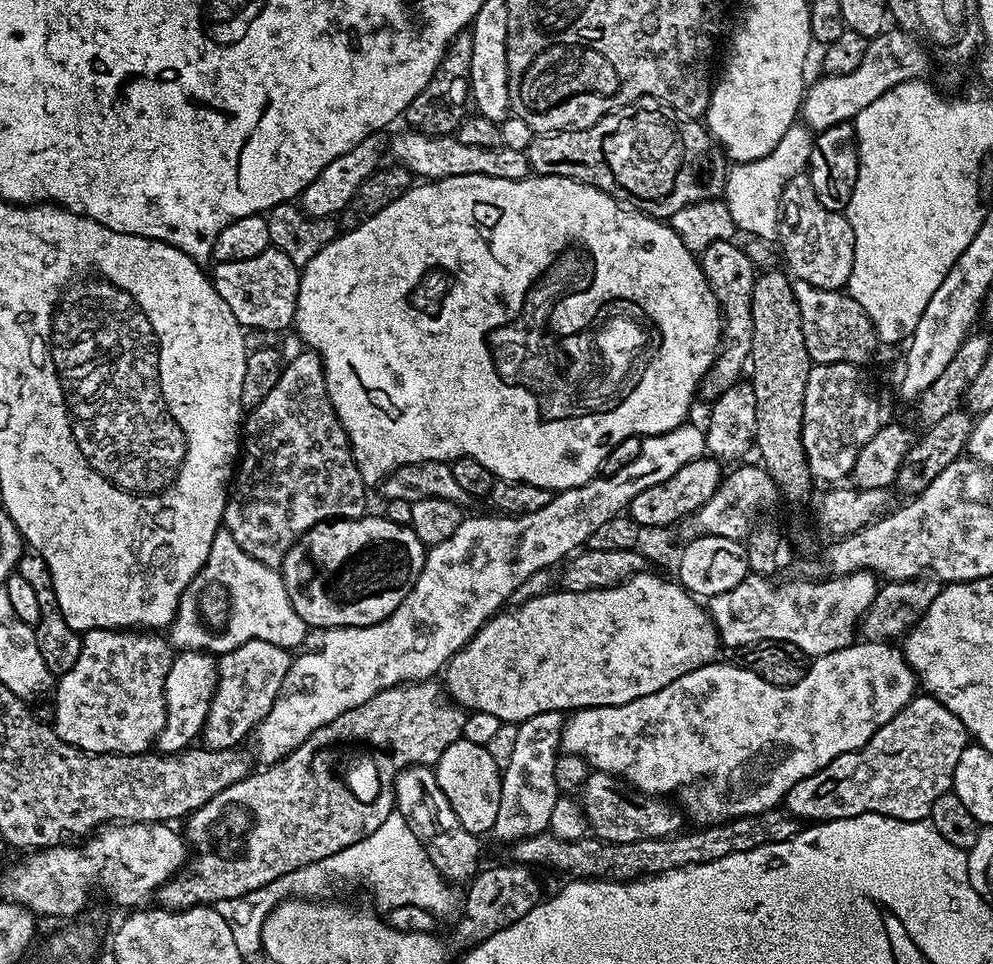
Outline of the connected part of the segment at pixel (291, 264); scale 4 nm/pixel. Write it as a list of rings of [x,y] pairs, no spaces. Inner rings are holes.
[[[270,246],[262,254],[254,254],[254,258],[242,258],[242,262],[219,262],[215,267],[210,272],[212,284],[241,326],[248,330],[261,328],[264,332],[280,332],[283,328],[293,327],[301,269],[289,256]]]

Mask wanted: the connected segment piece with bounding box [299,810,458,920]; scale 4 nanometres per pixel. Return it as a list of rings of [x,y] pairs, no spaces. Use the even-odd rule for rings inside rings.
[[[398,810],[388,815],[378,830],[362,841],[299,869],[302,880],[308,880],[308,886],[312,886],[312,899],[315,900],[323,897],[328,876],[338,875],[366,880],[377,904],[386,912],[400,907],[424,908],[438,920],[443,920],[452,917],[458,906],[455,887],[430,862],[425,847]]]

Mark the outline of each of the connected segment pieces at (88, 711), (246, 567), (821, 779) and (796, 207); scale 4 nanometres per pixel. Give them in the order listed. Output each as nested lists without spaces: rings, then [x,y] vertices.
[[[95,628],[83,633],[80,640],[78,662],[74,662],[74,666],[70,670],[63,672],[54,688],[54,697],[56,696],[56,720],[54,719],[54,727],[62,740],[65,740],[70,746],[80,748],[84,752],[111,754],[114,756],[139,756],[147,753],[155,745],[166,718],[164,687],[166,686],[166,674],[170,674],[170,666],[172,665],[172,657],[174,655],[169,641],[165,637],[164,641],[160,636],[163,635],[153,634],[148,630],[117,630],[114,628]]]
[[[221,530],[214,534],[204,571],[199,572],[180,595],[171,632],[171,643],[177,649],[223,654],[251,640],[296,650],[310,628],[304,623],[302,613],[294,610],[283,575],[246,554],[227,530]]]
[[[916,694],[870,742],[802,778],[788,789],[782,804],[800,822],[854,818],[871,812],[899,820],[928,820],[934,798],[951,785],[954,766],[969,746],[969,734],[957,716],[933,696]]]
[[[807,175],[792,177],[785,186],[778,244],[784,247],[787,271],[797,281],[806,282],[812,287],[837,290],[847,285],[854,262],[852,227],[843,211],[827,208],[816,197]]]

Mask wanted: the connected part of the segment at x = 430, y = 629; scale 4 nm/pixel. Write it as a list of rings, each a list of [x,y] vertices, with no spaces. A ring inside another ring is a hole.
[[[472,514],[467,515],[463,522],[459,524],[458,529],[454,530],[454,534],[451,535],[450,538],[446,538],[446,541],[440,542],[438,546],[428,548],[427,552],[425,553],[425,558],[424,558],[424,564],[423,564],[423,570],[422,574],[418,574],[418,582],[414,582],[414,586],[410,590],[410,594],[406,594],[406,598],[402,601],[402,603],[398,606],[398,610],[394,610],[392,613],[388,615],[385,620],[382,622],[378,622],[377,624],[371,624],[370,626],[362,626],[361,628],[329,628],[327,631],[323,633],[324,636],[324,645],[321,646],[321,648],[316,648],[313,650],[313,652],[304,652],[301,651],[299,655],[295,657],[292,661],[292,665],[290,666],[290,670],[286,674],[286,678],[282,682],[282,686],[280,687],[280,694],[279,696],[276,697],[276,701],[274,702],[274,706],[270,706],[270,714],[266,714],[266,718],[264,721],[260,724],[257,724],[251,737],[250,737],[250,745],[252,744],[252,750],[250,749],[251,755],[255,757],[257,760],[260,759],[261,761],[259,762],[261,765],[267,766],[270,764],[276,764],[278,761],[284,759],[284,757],[289,756],[292,751],[294,751],[295,748],[298,746],[302,746],[303,744],[306,743],[306,741],[311,738],[312,736],[315,736],[316,731],[320,729],[322,726],[326,726],[330,722],[334,722],[334,718],[338,718],[338,714],[346,714],[346,710],[354,710],[354,706],[362,706],[362,702],[366,702],[370,698],[374,698],[374,694],[378,694],[382,690],[386,690],[387,688],[395,688],[401,684],[407,684],[409,682],[415,682],[418,680],[426,680],[432,677],[435,677],[437,674],[435,673],[436,671],[443,669],[445,665],[447,665],[448,661],[452,659],[452,656],[454,653],[459,652],[461,648],[464,647],[465,644],[468,643],[469,640],[472,639],[473,636],[475,636],[477,633],[483,629],[484,624],[487,623],[489,620],[492,619],[493,616],[496,615],[497,612],[501,611],[505,607],[504,600],[508,600],[512,596],[512,591],[515,590],[515,588],[520,588],[523,586],[524,583],[527,582],[528,579],[531,578],[532,572],[538,572],[554,563],[557,561],[563,561],[566,557],[564,555],[564,544],[568,544],[568,538],[564,540],[546,540],[546,542],[534,542],[534,540],[524,540],[521,538],[520,535],[515,534],[516,530],[515,527],[512,525],[512,527],[507,526],[507,524],[500,518],[486,518],[484,516],[472,516]],[[536,544],[540,544],[542,548],[546,548],[546,550],[536,550]]]

